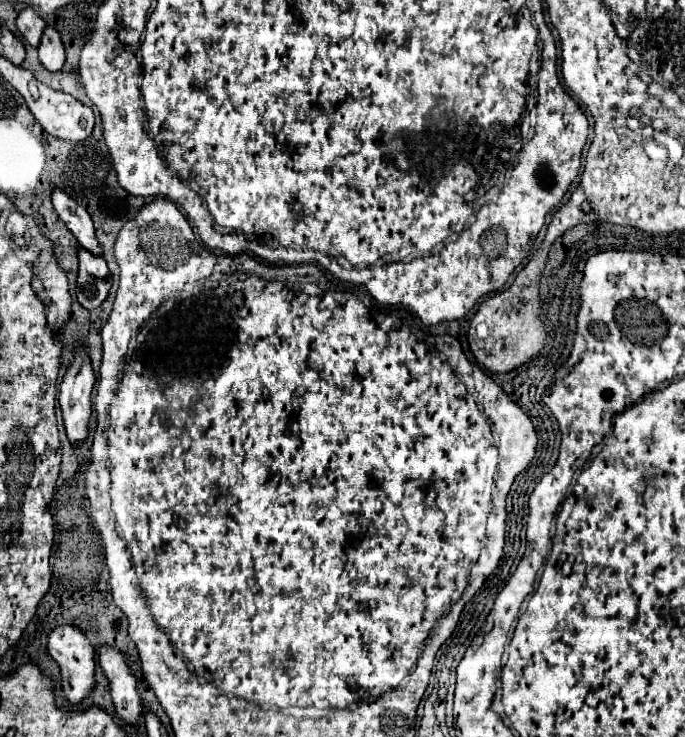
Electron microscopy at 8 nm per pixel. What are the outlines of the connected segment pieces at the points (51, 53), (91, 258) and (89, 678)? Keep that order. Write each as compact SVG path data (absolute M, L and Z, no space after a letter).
M46 26L46 30L42 32L42 42L38 46L38 52L40 52L40 62L46 70L50 72L58 72L64 64L64 46L62 46L62 40L60 40L60 34L52 28L52 26Z
M84 248L76 250L80 268L78 268L78 280L76 280L76 298L86 310L98 308L110 290L110 272L106 266L106 260L102 256L96 256Z
M60 624L48 634L48 652L62 672L62 690L70 702L80 702L94 684L94 646L72 624Z

